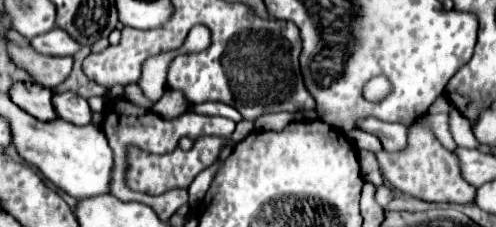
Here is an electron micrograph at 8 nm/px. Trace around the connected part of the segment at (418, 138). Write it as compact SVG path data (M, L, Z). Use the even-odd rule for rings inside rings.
M412 123L408 127L406 147L396 153L382 149L376 153L376 159L380 163L382 177L390 181L392 187L402 191L404 195L424 201L434 201L434 203L474 203L476 189L460 177L456 153L440 145L428 123Z

